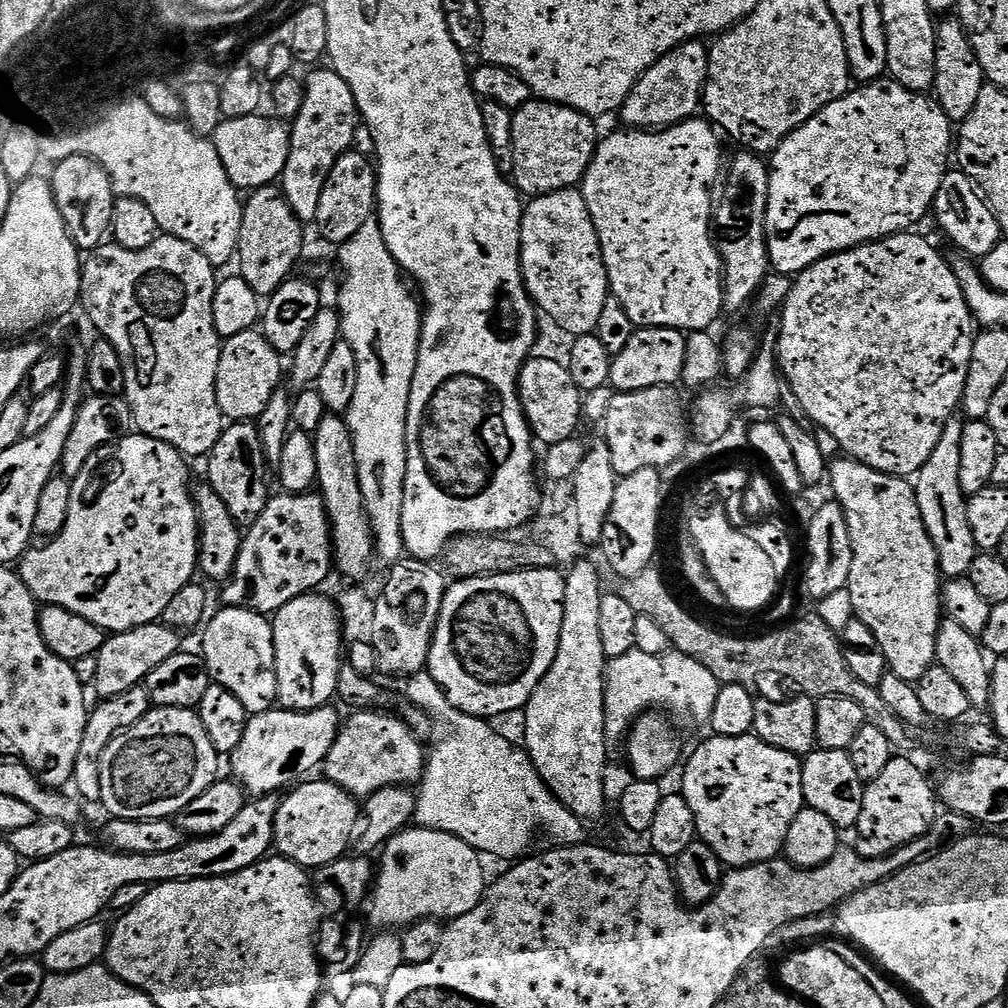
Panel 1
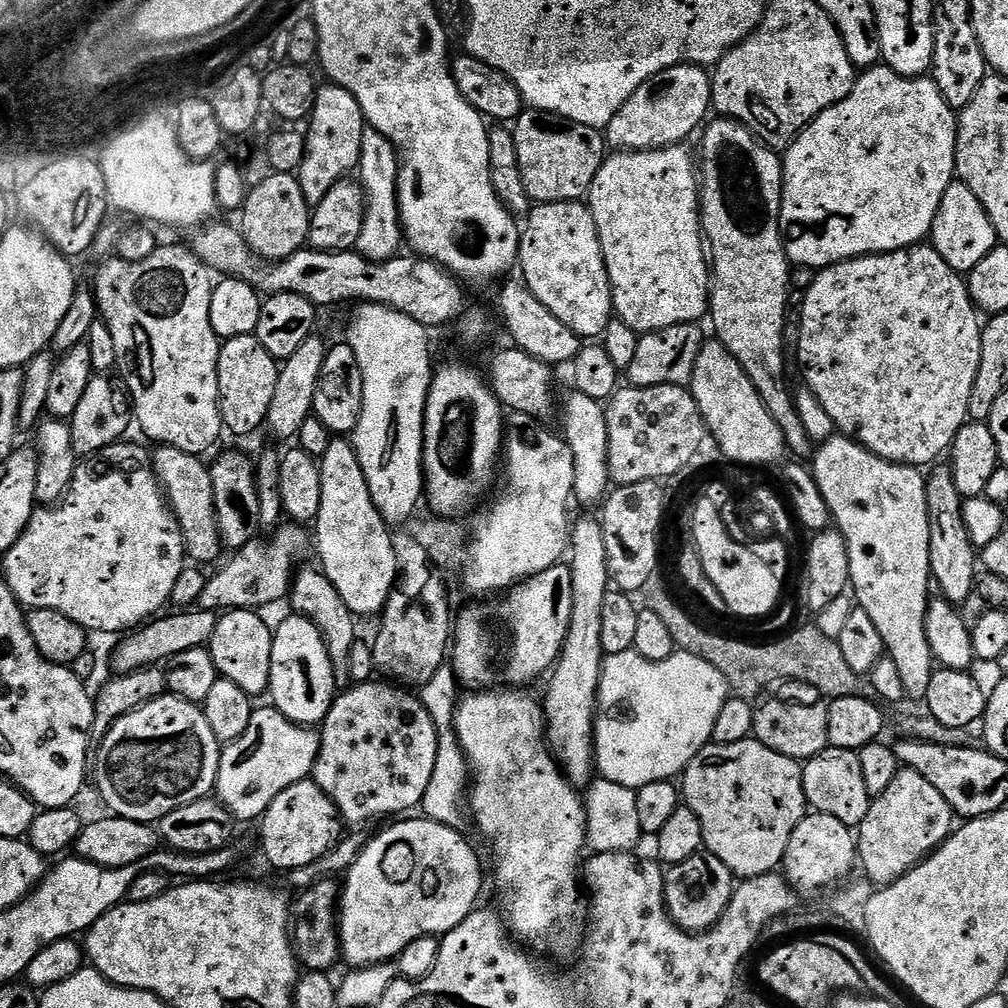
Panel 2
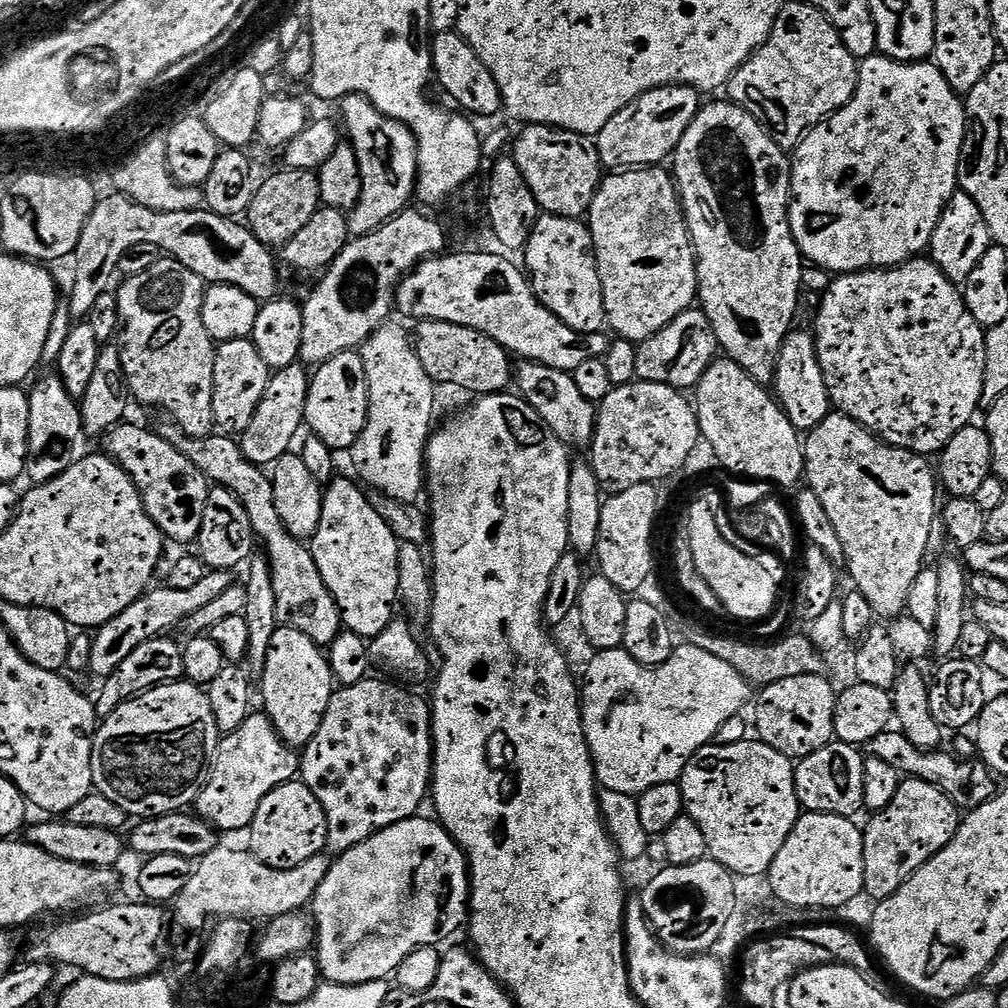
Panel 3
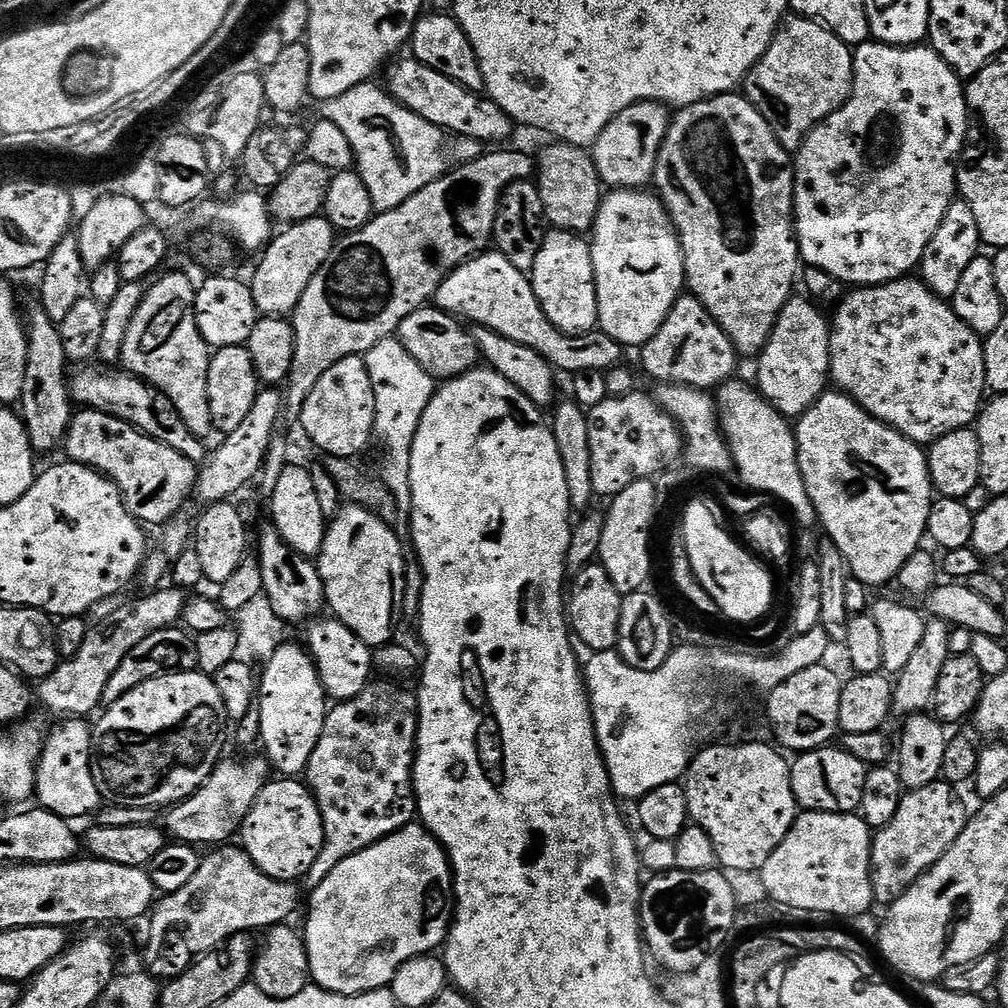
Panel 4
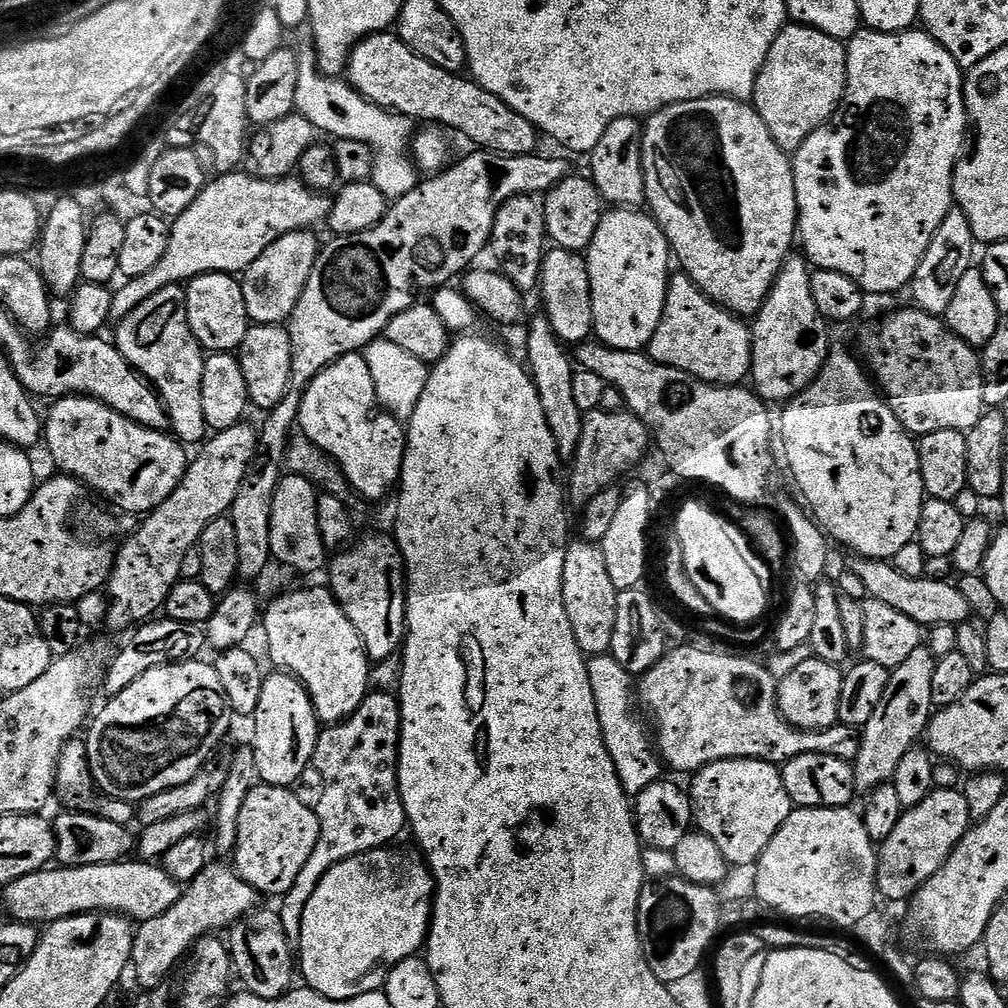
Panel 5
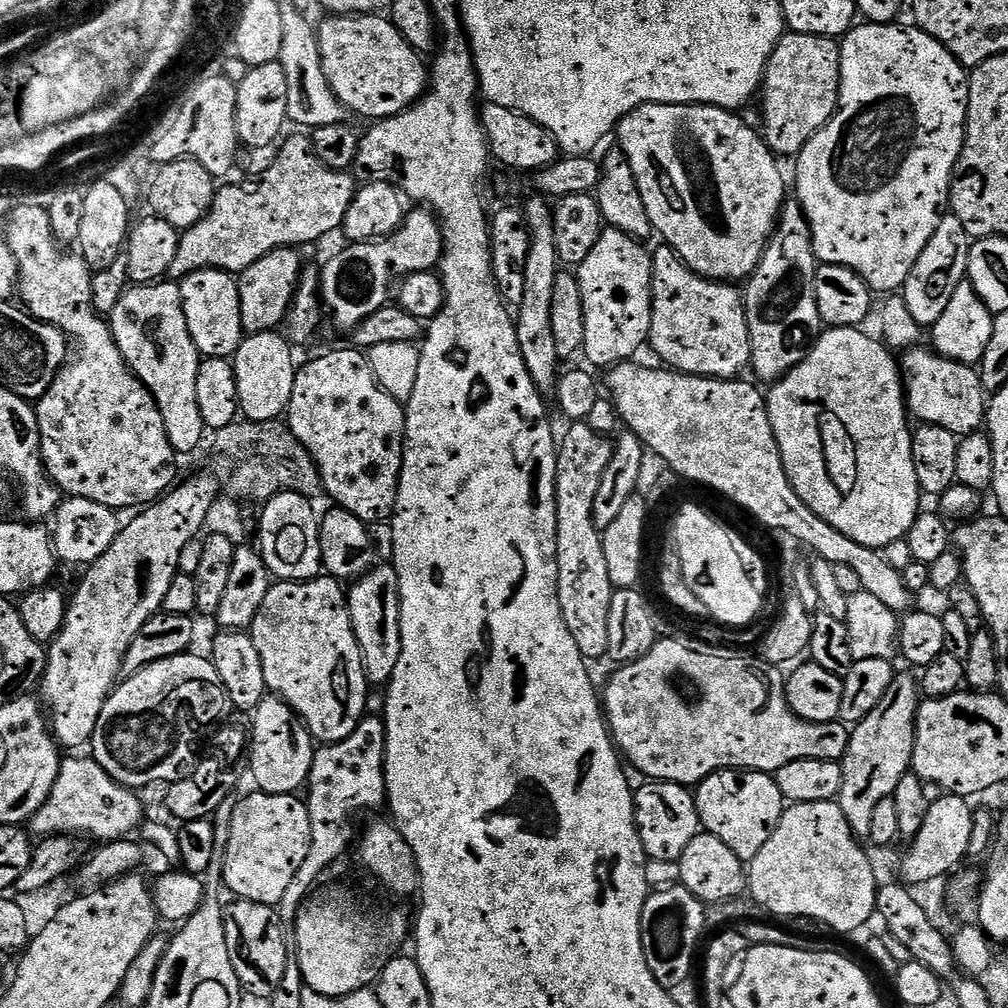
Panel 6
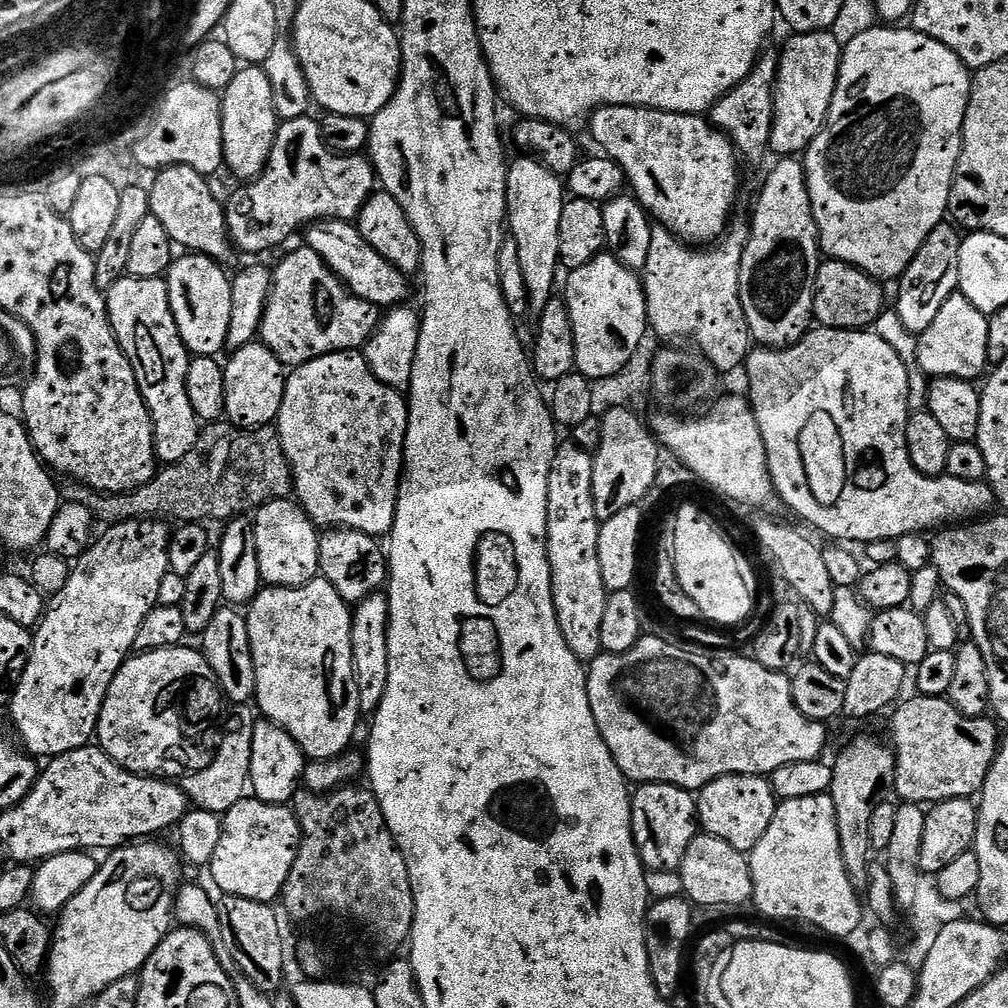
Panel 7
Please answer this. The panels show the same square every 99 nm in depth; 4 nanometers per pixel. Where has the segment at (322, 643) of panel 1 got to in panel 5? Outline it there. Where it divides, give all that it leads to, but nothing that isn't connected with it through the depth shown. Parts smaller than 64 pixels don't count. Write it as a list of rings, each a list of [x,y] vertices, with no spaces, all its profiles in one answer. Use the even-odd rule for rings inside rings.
[[[269,671],[264,677],[262,695],[258,697],[254,723],[256,723],[254,747],[261,781],[279,788],[295,785],[295,780],[304,771],[309,771],[312,755],[322,731],[321,721],[316,718],[312,699],[303,682],[297,680],[291,672]]]

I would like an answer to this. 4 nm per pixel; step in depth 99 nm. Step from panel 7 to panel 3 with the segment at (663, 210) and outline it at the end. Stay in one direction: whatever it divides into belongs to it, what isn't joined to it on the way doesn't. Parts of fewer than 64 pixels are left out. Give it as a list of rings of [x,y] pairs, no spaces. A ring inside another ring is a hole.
[[[721,98],[713,104],[705,103],[691,117],[688,125],[683,125],[680,139],[676,141],[671,153],[672,168],[670,175],[676,186],[676,194],[682,209],[682,219],[688,228],[688,236],[692,240],[692,250],[696,259],[696,291],[698,293],[699,307],[706,314],[710,326],[716,335],[719,351],[727,359],[734,361],[754,382],[768,386],[771,385],[776,373],[776,358],[780,353],[780,346],[789,332],[793,331],[792,315],[796,312],[796,303],[802,293],[802,257],[798,246],[792,237],[788,225],[788,201],[792,190],[792,166],[790,156],[785,149],[774,142],[772,135],[755,120],[749,112],[742,110],[737,104]]]

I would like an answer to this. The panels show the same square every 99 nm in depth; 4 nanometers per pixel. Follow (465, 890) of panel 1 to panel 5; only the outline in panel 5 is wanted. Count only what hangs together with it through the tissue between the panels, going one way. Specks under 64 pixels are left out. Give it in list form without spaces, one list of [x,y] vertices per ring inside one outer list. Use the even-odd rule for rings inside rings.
[[[396,847],[375,848],[372,852],[364,852],[360,856],[338,862],[338,866],[331,868],[322,878],[322,882],[318,882],[318,890],[314,890],[314,894],[310,894],[310,902],[306,902],[306,910],[302,914],[300,923],[298,972],[301,977],[304,975],[303,983],[313,992],[322,994],[331,1000],[349,1000],[358,998],[362,994],[379,992],[383,989],[384,983],[388,981],[390,970],[394,970],[394,966],[398,966],[398,962],[417,955],[425,947],[428,930],[432,927],[432,906],[436,894],[436,882],[432,879],[432,869],[428,867],[427,860],[419,851],[403,852],[402,849]]]

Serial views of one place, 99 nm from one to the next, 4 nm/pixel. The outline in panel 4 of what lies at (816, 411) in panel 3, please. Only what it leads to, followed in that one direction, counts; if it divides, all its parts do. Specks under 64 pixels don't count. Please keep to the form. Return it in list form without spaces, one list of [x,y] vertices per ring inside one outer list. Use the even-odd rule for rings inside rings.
[[[793,295],[786,302],[778,314],[768,341],[755,361],[755,387],[785,418],[799,418],[819,396],[824,395],[830,384],[830,320],[827,315],[823,316],[819,312],[821,309],[811,299],[801,296]]]

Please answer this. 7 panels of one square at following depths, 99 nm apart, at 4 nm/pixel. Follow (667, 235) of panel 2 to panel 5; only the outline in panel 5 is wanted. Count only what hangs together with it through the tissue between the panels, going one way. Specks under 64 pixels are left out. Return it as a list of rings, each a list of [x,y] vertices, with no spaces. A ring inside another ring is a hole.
[[[616,206],[605,211],[586,249],[586,259],[595,339],[618,350],[647,349],[664,313],[670,283],[668,263],[671,265],[674,260],[658,222],[644,210]]]

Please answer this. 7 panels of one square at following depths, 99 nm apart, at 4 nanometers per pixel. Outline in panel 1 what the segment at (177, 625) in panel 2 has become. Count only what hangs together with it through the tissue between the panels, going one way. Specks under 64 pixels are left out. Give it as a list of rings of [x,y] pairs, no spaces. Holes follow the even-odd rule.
[[[163,622],[111,633],[95,655],[98,670],[94,691],[96,690],[97,697],[100,700],[109,700],[118,694],[126,694],[126,690],[141,687],[147,681],[148,675],[158,666],[162,666],[162,662],[166,662],[166,658],[181,651],[180,636],[177,629],[169,628]]]

